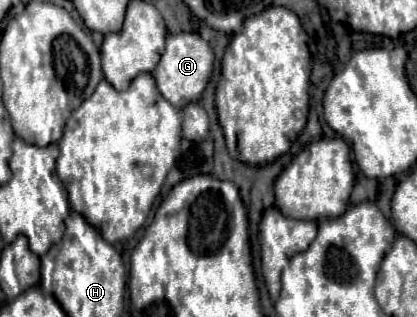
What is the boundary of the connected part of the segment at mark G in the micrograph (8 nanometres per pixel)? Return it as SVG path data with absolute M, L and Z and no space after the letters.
M179 32L179 34L167 34L167 48L151 74L163 98L169 100L175 108L183 108L185 104L197 102L201 98L211 78L211 70L213 70L211 46L197 32Z

